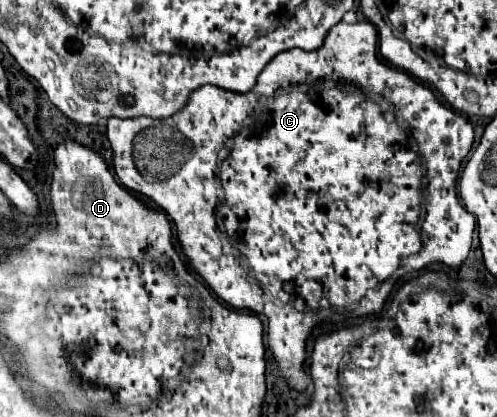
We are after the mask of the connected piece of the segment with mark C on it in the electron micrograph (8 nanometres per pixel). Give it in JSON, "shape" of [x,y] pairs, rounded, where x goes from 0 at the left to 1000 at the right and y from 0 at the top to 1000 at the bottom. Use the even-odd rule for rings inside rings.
{"shape":[[[680,53],[656,82],[656,96],[644,110],[644,120],[616,125],[616,120],[604,120],[604,115],[588,115],[588,120],[563,125],[555,139],[547,139],[531,158],[527,177],[519,182],[519,197],[495,225],[471,225],[471,221],[459,221],[459,216],[439,216],[439,206],[406,206],[406,211],[390,216],[378,230],[378,245],[374,245],[374,254],[366,264],[358,264],[354,273],[346,273],[338,283],[326,283],[326,288],[322,283],[314,288],[314,283],[302,283],[302,278],[278,278],[278,283],[262,283],[262,288],[221,283],[213,293],[213,331],[217,331],[221,355],[225,355],[225,398],[229,398],[233,417],[237,417],[237,432],[245,436],[245,446],[254,446],[262,460],[274,460],[274,465],[306,480],[350,532],[362,595],[366,595],[366,604],[374,614],[378,647],[398,657],[419,681],[419,691],[431,695],[435,710],[447,715],[459,734],[467,734],[475,743],[507,743],[507,748],[539,758],[539,835],[543,835],[543,844],[547,844],[547,854],[551,854],[551,863],[559,873],[563,902],[596,940],[612,940],[620,930],[620,921],[624,921],[624,906],[612,892],[612,868],[616,868],[616,815],[624,811],[628,791],[650,770],[670,777],[688,770],[688,763],[682,763],[682,753],[660,755],[658,743],[652,743],[652,739],[662,739],[668,731],[688,736],[696,729],[696,715],[700,712],[712,724],[724,719],[716,729],[716,743],[710,751],[712,760],[761,755],[767,751],[773,727],[793,688],[791,671],[781,667],[809,638],[813,619],[821,619],[829,609],[841,609],[857,628],[853,638],[861,638],[861,633],[893,633],[901,643],[922,647],[934,633],[934,624],[938,624],[942,604],[946,604],[950,556],[954,556],[958,528],[954,528],[954,518],[946,508],[940,508],[930,496],[924,468],[918,465],[918,446],[922,446],[918,436],[922,436],[930,384],[942,374],[942,365],[946,365],[946,355],[954,345],[954,307],[950,307],[950,297],[942,293],[938,278],[930,278],[926,269],[913,269],[909,259],[897,259],[857,201],[833,192],[817,173],[805,173],[805,168],[785,163],[773,149],[765,149],[765,139],[761,139],[761,82],[757,82],[757,67],[744,53],[716,53],[716,58]],[[777,230],[781,245],[789,249],[789,269],[805,269],[813,278],[813,293],[825,297],[829,321],[837,321],[841,360],[817,360],[817,345],[825,336],[817,307],[801,297],[797,273],[777,269],[769,245],[761,245],[761,240],[773,240]],[[463,331],[467,331],[467,350],[463,350],[459,379],[447,384],[447,350]],[[849,379],[857,384],[857,408],[861,408],[861,432],[865,436],[861,436],[861,451],[853,456],[853,470],[861,480],[861,499],[857,499],[857,518],[853,518],[853,532],[849,532],[849,561],[841,561],[841,513],[849,513]],[[435,494],[439,494],[439,523],[443,523],[447,556],[455,556],[455,571],[459,571],[463,590],[479,604],[483,624],[491,633],[499,633],[503,647],[483,638],[479,614],[451,604],[451,590],[455,590],[451,576],[455,571],[439,552],[439,537],[435,537]],[[567,710],[575,710],[575,719],[596,743],[584,729],[555,729],[551,724],[551,715],[563,719]]]}

